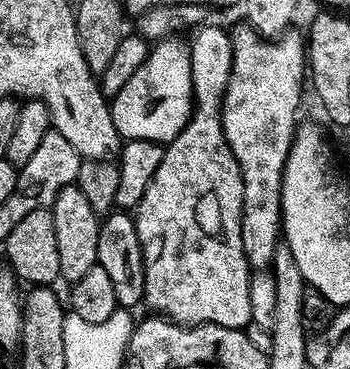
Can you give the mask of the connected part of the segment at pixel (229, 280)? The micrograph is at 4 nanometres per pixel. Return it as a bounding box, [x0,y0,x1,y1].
[133,25,251,328]

